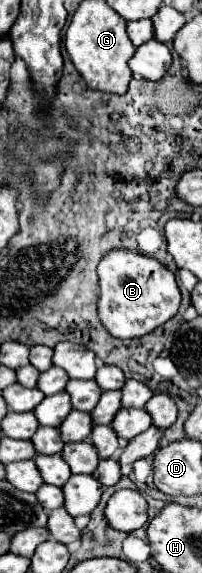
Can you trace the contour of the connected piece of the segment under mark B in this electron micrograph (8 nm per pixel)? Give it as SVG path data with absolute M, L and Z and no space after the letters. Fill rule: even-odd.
M111 250L99 262L97 272L101 284L97 304L99 318L115 338L137 338L149 334L173 318L181 306L181 292L175 274L151 256L131 250Z

